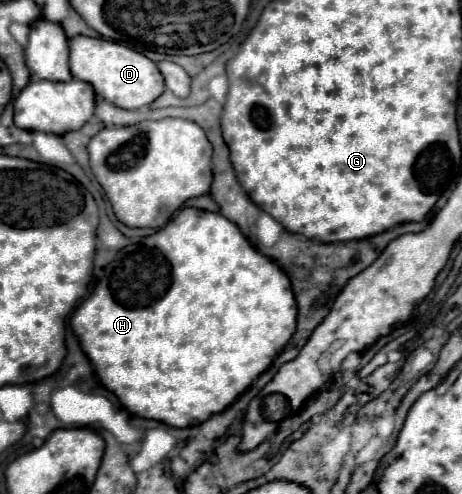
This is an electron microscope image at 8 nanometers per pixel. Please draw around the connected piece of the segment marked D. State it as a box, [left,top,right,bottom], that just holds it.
[70,35,164,109]

